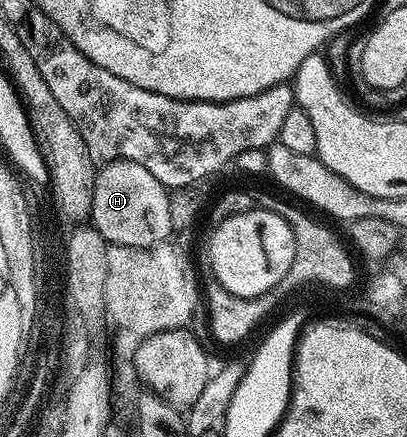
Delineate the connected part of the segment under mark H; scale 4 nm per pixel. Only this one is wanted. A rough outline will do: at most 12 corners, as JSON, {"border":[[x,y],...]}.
{"border":[[106,162],[91,225],[114,246],[174,231],[169,191],[142,164]]}

